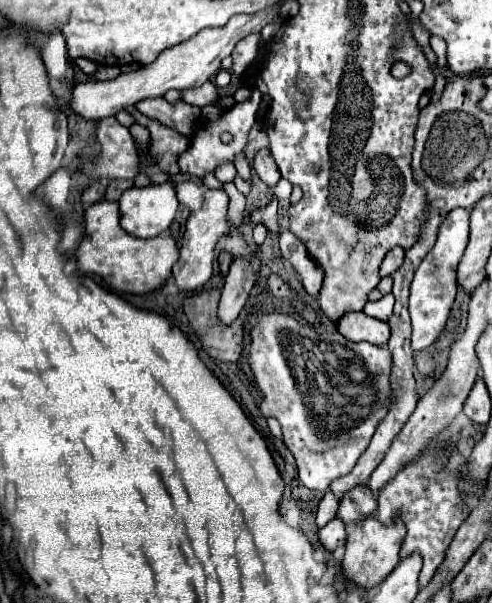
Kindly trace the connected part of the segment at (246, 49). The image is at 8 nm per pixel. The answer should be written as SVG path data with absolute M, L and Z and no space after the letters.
M255 33L255 35L247 35L245 39L241 39L237 45L235 45L235 51L233 51L233 73L235 75L241 75L251 63L253 59L257 57L257 49L259 49L259 39L261 35Z

